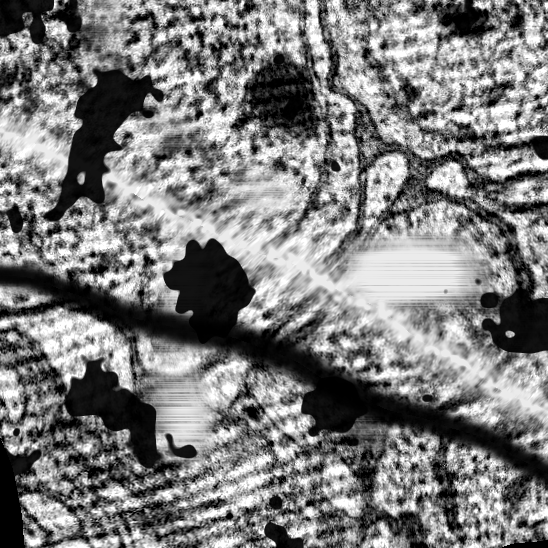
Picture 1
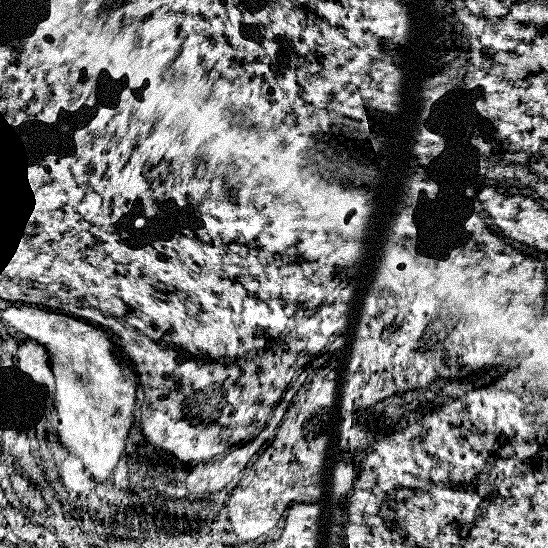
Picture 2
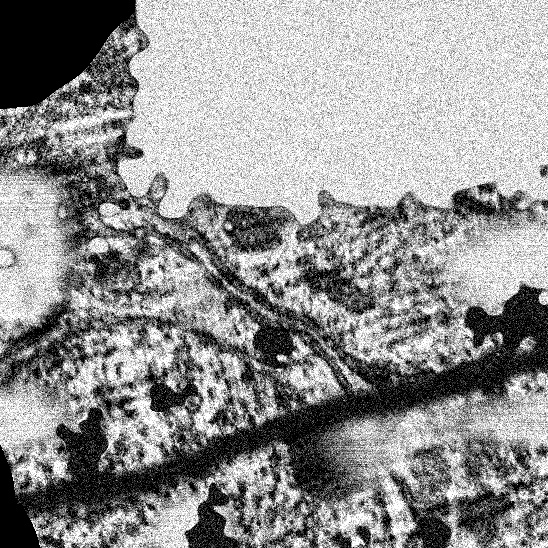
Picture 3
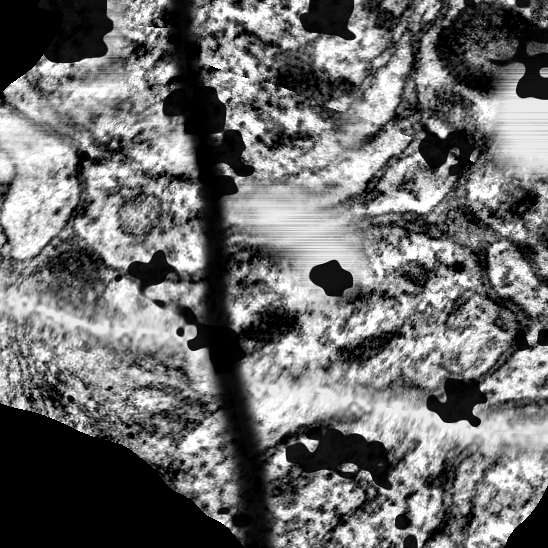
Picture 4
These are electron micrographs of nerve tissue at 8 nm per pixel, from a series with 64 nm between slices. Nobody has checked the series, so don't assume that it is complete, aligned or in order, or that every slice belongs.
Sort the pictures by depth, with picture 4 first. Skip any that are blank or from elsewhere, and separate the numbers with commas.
4, 2, 3, 1

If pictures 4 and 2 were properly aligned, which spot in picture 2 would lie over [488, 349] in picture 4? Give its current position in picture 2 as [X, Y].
[535, 289]

